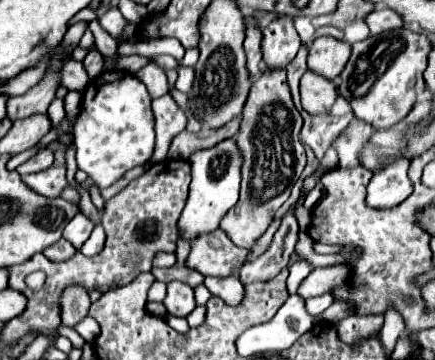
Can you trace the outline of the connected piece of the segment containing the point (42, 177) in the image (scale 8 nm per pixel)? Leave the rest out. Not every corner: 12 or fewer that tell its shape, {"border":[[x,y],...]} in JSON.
{"border":[[65,165],[23,177],[39,195],[53,199],[69,185]]}

